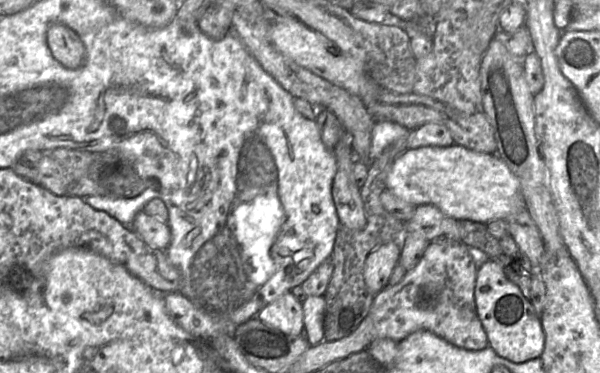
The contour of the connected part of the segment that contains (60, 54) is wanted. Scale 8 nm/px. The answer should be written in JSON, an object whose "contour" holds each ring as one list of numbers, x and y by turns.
{"contour":[[54,23,47,30,47,44,53,57,68,69,80,68,86,50,79,36,69,27]]}

